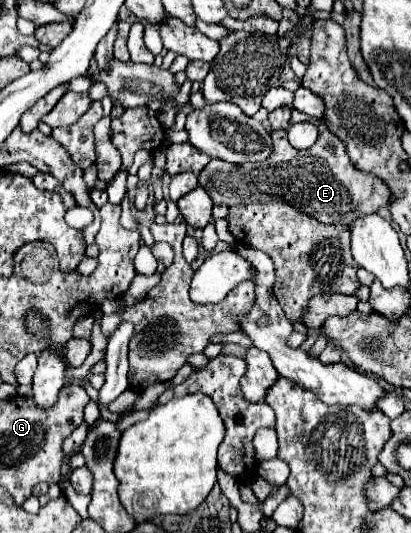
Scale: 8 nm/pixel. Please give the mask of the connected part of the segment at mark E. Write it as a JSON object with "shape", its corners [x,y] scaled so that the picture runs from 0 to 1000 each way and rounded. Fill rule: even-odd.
{"shape":[[[730,208],[710,212],[710,235],[730,227],[754,227],[774,238],[774,261],[754,280],[715,280],[701,265],[701,250],[691,242],[662,250],[667,265],[667,287],[652,295],[647,306],[594,306],[594,310],[564,310],[535,298],[516,298],[496,321],[487,325],[487,347],[506,358],[516,377],[550,381],[555,388],[579,381],[652,381],[652,377],[696,377],[725,396],[759,403],[764,411],[783,418],[837,418],[856,422],[871,407],[915,400],[929,388],[944,388],[954,381],[954,358],[944,347],[934,347],[920,332],[895,328],[876,317],[866,317],[847,302],[847,287],[837,280],[837,268],[827,268],[827,257],[818,257],[798,235],[779,223],[759,223]],[[798,272],[813,272],[818,283],[803,283]]]}

